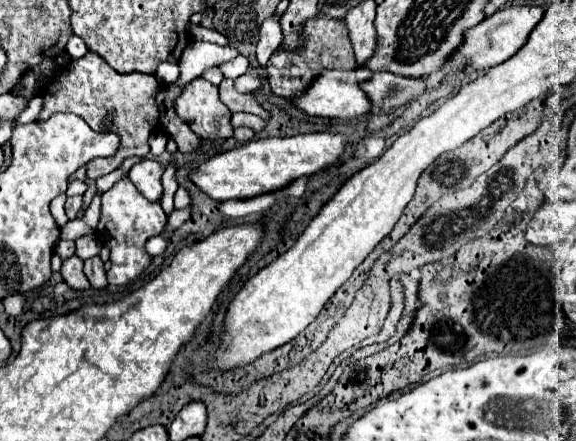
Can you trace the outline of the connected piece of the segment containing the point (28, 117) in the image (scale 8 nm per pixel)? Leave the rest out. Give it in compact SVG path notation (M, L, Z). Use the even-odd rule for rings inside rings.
M36 95L36 97L28 103L26 111L18 117L16 123L30 123L30 121L36 121L38 115L40 115L40 107L44 107L44 103L42 103L42 95Z

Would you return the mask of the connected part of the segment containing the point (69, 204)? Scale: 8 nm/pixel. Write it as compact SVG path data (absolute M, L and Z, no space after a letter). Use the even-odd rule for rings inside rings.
M74 195L74 197L68 197L68 199L66 199L64 209L66 209L66 215L68 215L70 219L74 219L74 217L78 215L80 207L82 207L82 195Z

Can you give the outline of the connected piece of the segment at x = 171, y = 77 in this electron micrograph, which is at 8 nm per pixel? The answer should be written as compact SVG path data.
M160 63L160 67L156 69L156 79L162 83L162 85L170 85L178 79L178 65L176 63Z

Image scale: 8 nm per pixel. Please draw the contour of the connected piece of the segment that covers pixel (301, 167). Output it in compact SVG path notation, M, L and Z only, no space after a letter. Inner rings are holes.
M306 133L294 137L270 137L252 139L240 147L216 153L202 165L188 171L188 181L192 181L204 195L216 201L226 199L250 199L262 193L274 193L298 177L310 177L322 171L326 165L334 163L348 145L344 135L332 133Z

